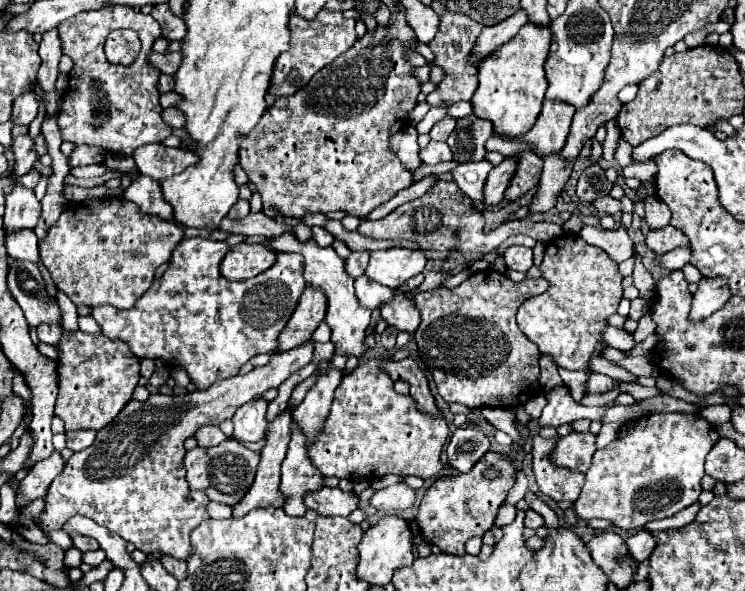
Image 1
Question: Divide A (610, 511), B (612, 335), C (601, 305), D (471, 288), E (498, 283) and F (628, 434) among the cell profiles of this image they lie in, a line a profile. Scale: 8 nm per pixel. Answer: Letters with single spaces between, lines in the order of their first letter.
A F
B
C
D E

